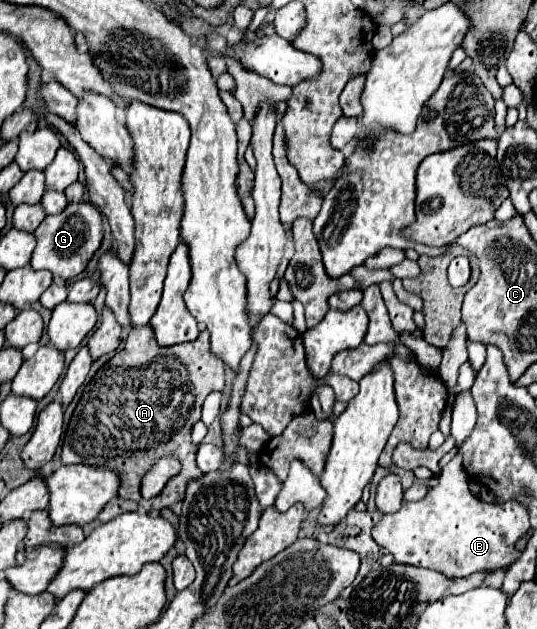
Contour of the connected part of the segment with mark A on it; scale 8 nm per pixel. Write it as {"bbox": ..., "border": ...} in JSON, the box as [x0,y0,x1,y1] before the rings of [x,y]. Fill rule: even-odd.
{"bbox":[62,324,224,510],"border":[[[150,324],[142,328],[132,328],[124,348],[116,352],[96,374],[94,380],[86,384],[74,414],[68,422],[64,444],[62,444],[62,462],[64,464],[92,464],[92,466],[110,466],[122,472],[122,486],[120,496],[138,502],[144,510],[162,510],[166,506],[176,504],[182,500],[188,480],[200,478],[202,472],[196,464],[196,446],[190,442],[190,428],[194,422],[200,420],[200,410],[204,398],[224,388],[224,364],[216,360],[216,356],[210,354],[210,336],[208,330],[202,330],[200,336],[194,342],[182,342],[174,346],[160,346],[156,342],[154,330]],[[164,456],[172,456],[182,464],[182,470],[178,476],[170,478],[164,486],[164,490],[154,498],[144,498],[140,494],[142,478],[146,472]]]}

